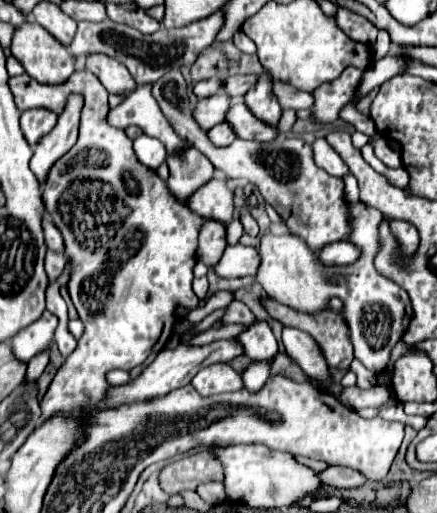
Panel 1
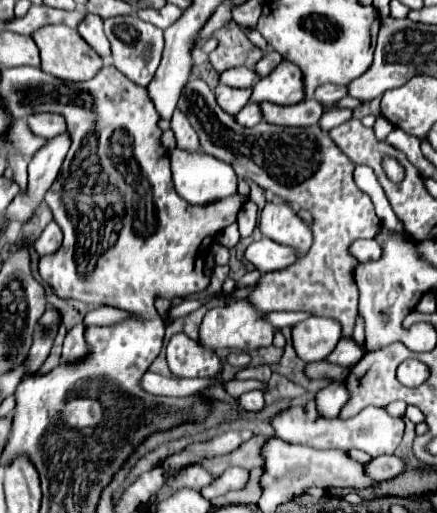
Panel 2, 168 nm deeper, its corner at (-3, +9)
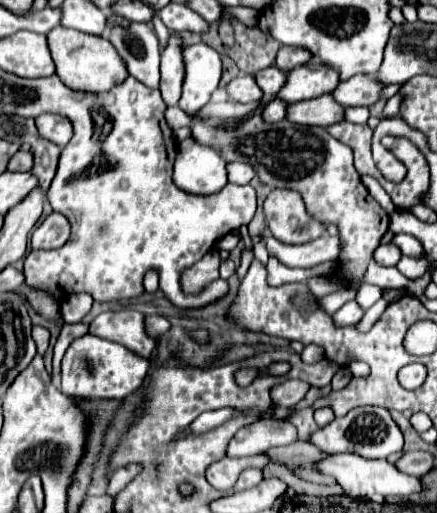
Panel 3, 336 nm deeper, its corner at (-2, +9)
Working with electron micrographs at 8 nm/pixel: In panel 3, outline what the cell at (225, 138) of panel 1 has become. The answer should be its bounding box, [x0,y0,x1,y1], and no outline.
[262,99,288,123]

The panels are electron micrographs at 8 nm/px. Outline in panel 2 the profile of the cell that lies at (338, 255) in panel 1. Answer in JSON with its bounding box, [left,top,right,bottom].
[349,239,381,261]

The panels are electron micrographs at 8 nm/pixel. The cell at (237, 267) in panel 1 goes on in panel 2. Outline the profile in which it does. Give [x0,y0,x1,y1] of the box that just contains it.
[243,237,297,273]

